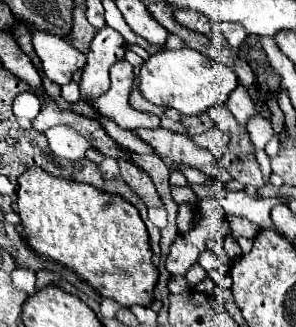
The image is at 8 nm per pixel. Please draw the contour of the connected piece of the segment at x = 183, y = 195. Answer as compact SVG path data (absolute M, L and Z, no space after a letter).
M172 187L172 197L178 205L192 203L192 201L194 201L194 205L198 205L198 197L190 187Z

